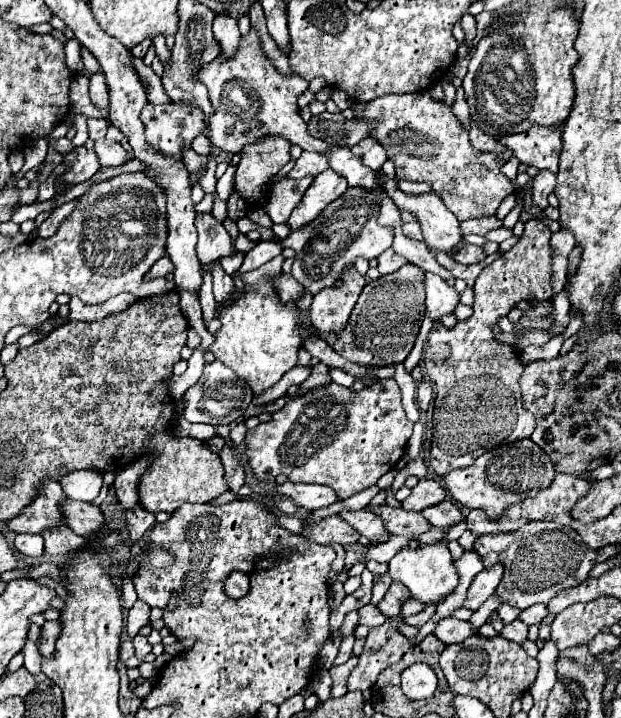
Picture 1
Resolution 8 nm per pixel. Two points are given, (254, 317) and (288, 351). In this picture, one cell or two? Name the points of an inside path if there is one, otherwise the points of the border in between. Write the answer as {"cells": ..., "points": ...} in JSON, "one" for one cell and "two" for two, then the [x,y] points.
{"cells":"one","points":[[262,334]]}

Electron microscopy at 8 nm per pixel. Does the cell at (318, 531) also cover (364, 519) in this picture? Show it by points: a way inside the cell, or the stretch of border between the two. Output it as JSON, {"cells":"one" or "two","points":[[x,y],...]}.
{"cells":"two","points":[[339,514],[339,517],[342,517],[343,521],[349,522],[350,526],[353,526],[356,530],[358,530],[358,532],[361,535]]}

